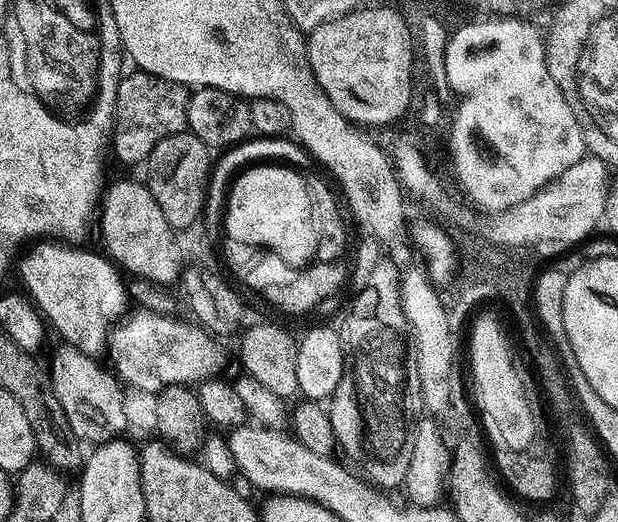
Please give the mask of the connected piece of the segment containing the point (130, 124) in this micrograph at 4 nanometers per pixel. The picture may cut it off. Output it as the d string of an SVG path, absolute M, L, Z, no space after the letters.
M136 69L122 74L117 86L117 114L113 120L111 151L121 163L141 163L148 160L151 149L168 135L174 135L187 127L187 105L190 88L181 83L155 77Z

